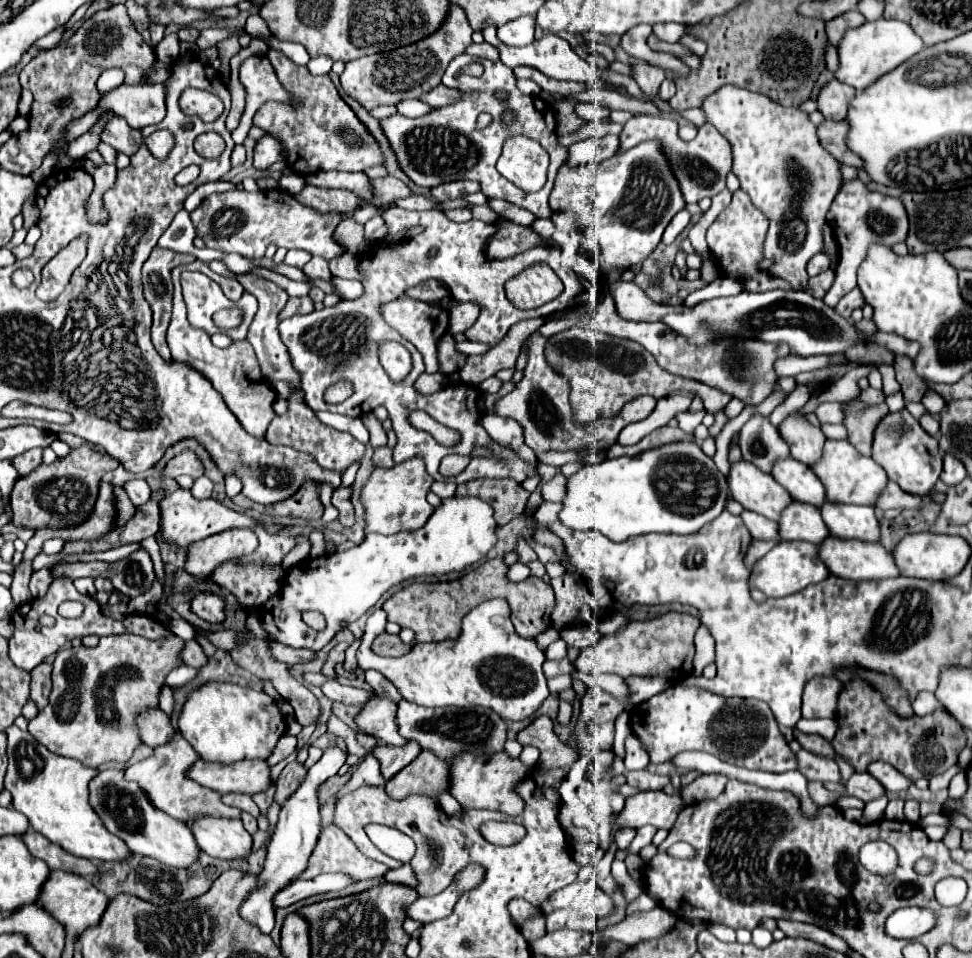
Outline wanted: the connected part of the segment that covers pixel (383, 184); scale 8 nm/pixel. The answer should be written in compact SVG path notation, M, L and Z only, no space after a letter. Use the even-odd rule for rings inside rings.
M396 177L374 179L372 185L376 189L376 197L372 199L374 207L388 207L393 205L396 199L400 199L400 195L412 195L412 189Z

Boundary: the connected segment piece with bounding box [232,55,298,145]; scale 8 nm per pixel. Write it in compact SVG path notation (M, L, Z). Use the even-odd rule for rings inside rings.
M254 55L248 57L242 67L240 67L240 81L248 91L248 99L246 99L246 109L244 115L240 119L240 125L236 131L232 131L232 139L234 143L242 143L252 127L252 117L254 113L268 101L276 101L276 103L286 103L292 105L298 103L290 91L286 91L282 87L282 83L278 81L270 59L266 55Z

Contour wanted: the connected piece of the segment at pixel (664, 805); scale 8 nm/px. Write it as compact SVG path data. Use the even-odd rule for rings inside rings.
M642 791L626 799L618 823L622 827L657 825L657 829L670 829L684 809L680 795L668 795L664 791ZM656 817L659 817L659 820Z

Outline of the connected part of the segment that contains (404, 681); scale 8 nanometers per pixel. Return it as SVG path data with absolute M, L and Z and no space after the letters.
M490 599L474 607L462 623L462 635L456 641L424 643L400 657L378 657L372 651L372 641L380 629L386 627L386 613L376 609L366 623L360 647L356 651L358 665L368 671L376 669L388 677L402 697L410 703L424 707L490 707L508 721L522 721L538 711L548 697L546 679L542 673L544 653L534 639L522 639L516 635L510 619L510 605L506 599Z

